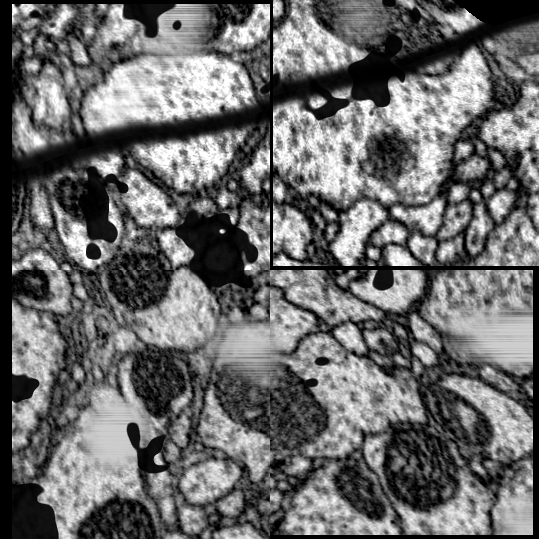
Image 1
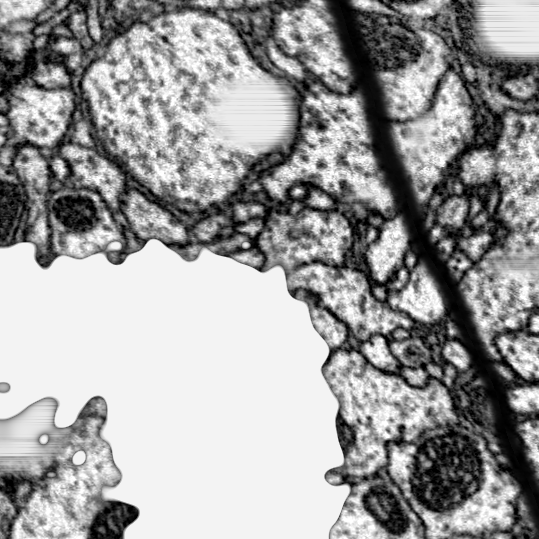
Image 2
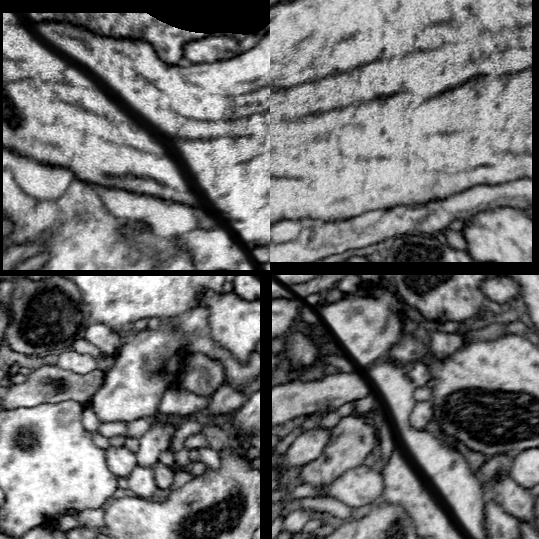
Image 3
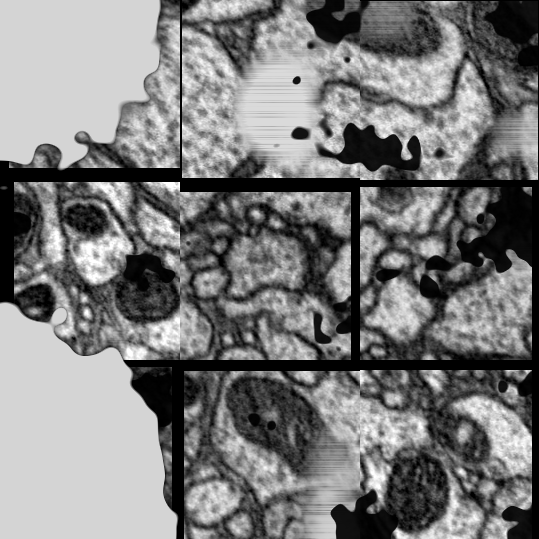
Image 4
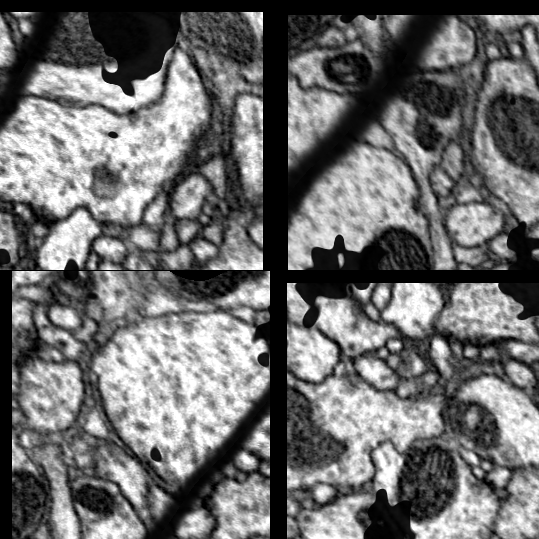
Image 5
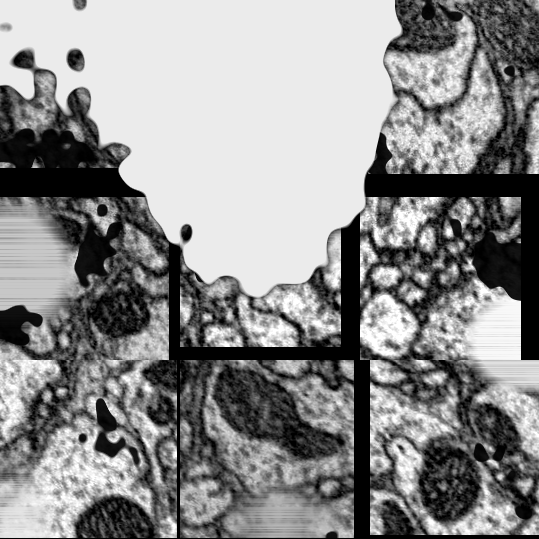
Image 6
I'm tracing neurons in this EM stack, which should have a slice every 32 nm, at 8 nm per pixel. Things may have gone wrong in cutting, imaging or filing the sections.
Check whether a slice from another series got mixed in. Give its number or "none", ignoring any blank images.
3

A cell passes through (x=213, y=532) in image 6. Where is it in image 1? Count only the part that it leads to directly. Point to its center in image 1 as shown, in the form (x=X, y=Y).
(x=192, y=519)

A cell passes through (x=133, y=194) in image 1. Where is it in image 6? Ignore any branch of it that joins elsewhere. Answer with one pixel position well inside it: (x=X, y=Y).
(x=138, y=246)

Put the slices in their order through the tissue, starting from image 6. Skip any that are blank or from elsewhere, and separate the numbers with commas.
6, 5, 4, 2, 1

